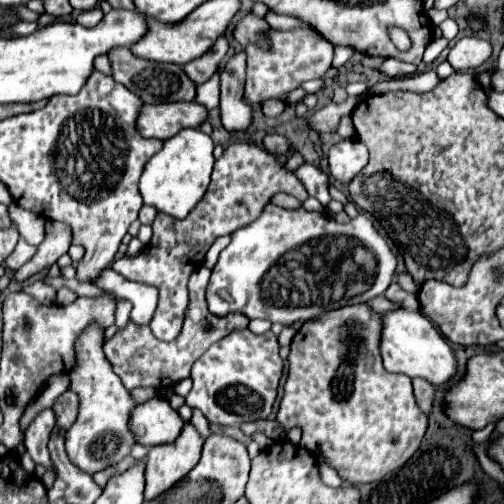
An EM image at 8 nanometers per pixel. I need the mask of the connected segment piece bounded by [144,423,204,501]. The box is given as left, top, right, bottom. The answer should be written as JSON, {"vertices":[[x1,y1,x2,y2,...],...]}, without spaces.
{"vertices":[[186,423,174,443,152,447,146,457,146,501,160,497,180,483,200,461,202,445,204,439]]}

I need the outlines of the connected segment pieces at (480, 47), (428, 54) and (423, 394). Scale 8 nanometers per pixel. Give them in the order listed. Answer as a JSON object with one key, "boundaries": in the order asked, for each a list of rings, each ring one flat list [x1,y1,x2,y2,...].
{"boundaries":[[[464,37,458,39,456,45,450,49,448,63,456,71,476,71,490,59,490,55,492,55,492,45,488,41,476,37]],[[438,39,438,41,432,41,428,47,426,47,426,51,424,51,422,61,426,63,426,65,430,65,440,53,442,53,442,49,448,45,448,39]],[[412,379,412,385,414,385,416,405,424,411,424,415,430,415,434,405,434,387,424,379]]]}

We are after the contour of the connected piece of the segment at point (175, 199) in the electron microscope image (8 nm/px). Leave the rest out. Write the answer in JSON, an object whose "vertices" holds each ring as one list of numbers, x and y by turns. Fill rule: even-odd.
{"vertices":[[184,129,172,139,166,139,164,147,146,163,144,175,140,177,140,195,144,205,152,205,158,213,172,215,174,219,184,219,208,189,214,171,212,151,212,139,198,129]]}

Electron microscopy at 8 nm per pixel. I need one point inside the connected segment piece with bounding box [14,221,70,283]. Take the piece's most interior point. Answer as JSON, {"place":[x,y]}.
{"place":[57,241]}

